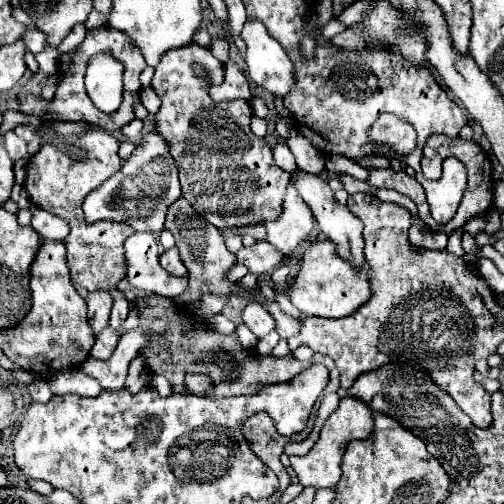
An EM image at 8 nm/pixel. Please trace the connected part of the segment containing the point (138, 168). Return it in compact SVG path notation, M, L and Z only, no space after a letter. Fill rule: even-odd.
M150 132L142 138L142 144L136 146L132 156L122 162L122 168L110 176L100 188L92 190L84 200L84 218L88 222L114 220L130 224L136 232L158 234L164 230L164 220L168 204L180 198L178 170L168 154L168 144L156 132Z

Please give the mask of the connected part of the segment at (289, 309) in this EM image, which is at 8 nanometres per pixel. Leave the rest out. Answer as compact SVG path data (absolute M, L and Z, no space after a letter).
M275 292L275 300L277 300L282 311L284 311L286 314L289 314L295 318L300 317L299 311L294 307L287 296L283 295L282 293Z

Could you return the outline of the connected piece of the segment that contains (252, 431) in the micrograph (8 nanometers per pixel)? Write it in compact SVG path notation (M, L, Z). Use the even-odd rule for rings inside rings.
M320 400L316 402L306 428L302 432L298 432L296 436L288 436L288 438L280 436L272 424L272 418L265 412L251 416L241 428L244 438L248 438L248 444L254 450L254 454L278 476L280 492L284 492L290 486L290 476L280 462L280 456L284 454L284 446L288 442L302 442L308 438L308 434L314 428L314 420L316 420L319 406Z

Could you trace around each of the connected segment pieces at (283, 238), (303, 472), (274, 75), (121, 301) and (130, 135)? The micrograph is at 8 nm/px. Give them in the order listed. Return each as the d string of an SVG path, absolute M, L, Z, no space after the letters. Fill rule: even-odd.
M290 180L284 204L282 204L282 214L274 222L264 222L268 236L266 240L278 248L278 252L292 254L294 248L312 232L314 228L314 216L296 192L294 182Z
M342 398L336 412L332 412L330 418L324 422L324 426L320 430L320 438L316 440L312 450L306 456L292 456L290 458L290 466L296 470L300 484L312 486L316 490L318 488L334 488L340 480L340 474L342 474L340 462L342 462L348 442L368 438L372 434L372 426L374 426L372 410L368 410L366 404L362 404L360 400L354 400L354 398Z
M256 18L246 20L240 36L246 42L244 60L250 80L272 94L286 96L294 88L294 66L284 48L280 48L280 42L268 36L264 24Z
M112 288L110 294L114 298L114 306L112 306L112 312L110 312L110 326L118 328L126 320L128 312L130 312L130 304L128 304L124 292L120 292L118 288Z
M134 118L134 120L128 122L124 128L120 128L120 132L122 132L128 140L138 140L140 134L142 134L142 126L144 126L144 122L138 120L138 118Z

